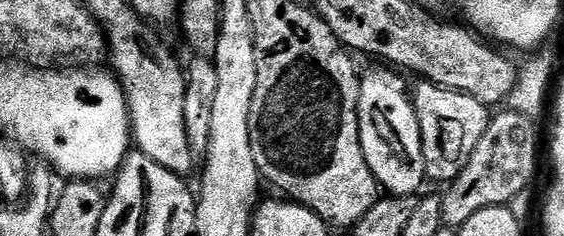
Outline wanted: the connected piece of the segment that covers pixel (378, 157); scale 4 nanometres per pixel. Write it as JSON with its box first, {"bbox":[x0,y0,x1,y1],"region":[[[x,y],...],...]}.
{"bbox":[357,68,426,196],"region":[[[389,68],[381,69],[385,70],[373,70],[366,78],[364,75],[357,88],[357,123],[363,156],[382,191],[393,196],[413,196],[421,182],[426,181],[417,113],[402,75]]]}

